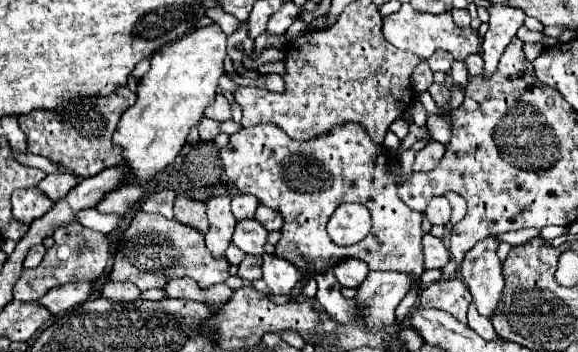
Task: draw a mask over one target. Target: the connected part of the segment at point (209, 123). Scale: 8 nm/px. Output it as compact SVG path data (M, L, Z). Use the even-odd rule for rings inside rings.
M208 117L200 121L200 139L202 141L212 141L218 133L220 133L220 121L214 121Z

